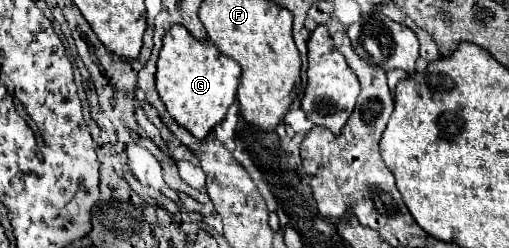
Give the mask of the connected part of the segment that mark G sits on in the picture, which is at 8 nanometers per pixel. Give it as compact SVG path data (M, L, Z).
M172 26L164 34L162 42L156 72L156 90L160 100L180 126L202 140L224 120L230 104L236 100L240 66L232 58L222 56L214 44L210 46L192 38L184 26Z

